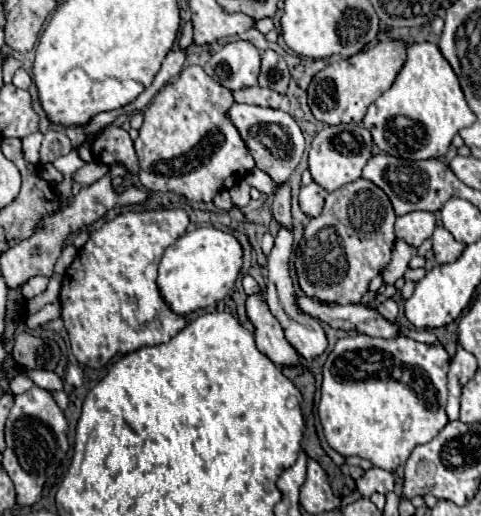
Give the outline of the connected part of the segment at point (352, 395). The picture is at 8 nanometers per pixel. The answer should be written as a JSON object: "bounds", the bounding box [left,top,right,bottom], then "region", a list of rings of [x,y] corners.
{"bounds":[319,334,451,472],"region":[[[365,334],[341,338],[335,344],[333,352],[327,356],[327,362],[323,366],[319,420],[321,420],[321,426],[323,426],[323,432],[325,432],[325,438],[327,438],[329,446],[335,448],[341,456],[359,456],[359,458],[369,460],[377,468],[383,468],[387,472],[395,472],[397,466],[403,466],[407,462],[407,458],[417,448],[417,444],[431,442],[445,428],[445,424],[449,422],[447,412],[445,412],[445,406],[447,406],[447,370],[449,370],[449,362],[451,362],[451,358],[449,358],[449,354],[447,354],[447,350],[443,346],[421,344],[421,342],[415,342],[415,340],[405,338],[405,336],[397,336],[397,338],[389,338],[389,340],[385,340],[385,338],[371,338],[371,336],[365,336]]]}

